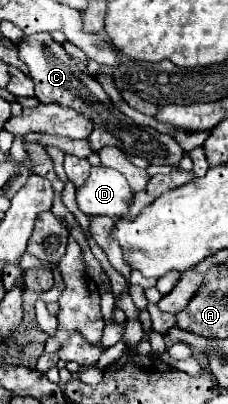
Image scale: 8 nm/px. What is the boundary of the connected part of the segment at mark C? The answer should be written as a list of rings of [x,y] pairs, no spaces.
[[[49,32],[23,36],[17,42],[17,50],[19,50],[19,58],[29,66],[29,76],[35,80],[35,96],[43,104],[55,102],[59,106],[73,108],[75,112],[87,116],[93,122],[93,132],[89,134],[89,142],[91,142],[93,150],[101,150],[105,146],[115,146],[115,148],[123,150],[125,154],[145,158],[149,164],[179,166],[181,158],[185,156],[179,142],[173,136],[163,134],[151,126],[145,126],[145,138],[143,138],[143,128],[137,126],[131,118],[127,118],[113,106],[111,98],[105,94],[101,84],[93,76],[83,74],[79,70],[79,66],[73,62],[73,58],[65,52],[65,48],[61,44],[57,44]]]

